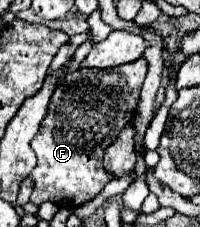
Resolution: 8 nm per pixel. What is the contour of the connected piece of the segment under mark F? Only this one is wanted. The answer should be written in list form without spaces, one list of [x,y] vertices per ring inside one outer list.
[[[139,57],[137,61],[119,65],[115,71],[77,69],[65,77],[53,93],[41,133],[33,139],[37,165],[31,173],[35,181],[31,203],[41,205],[51,201],[59,207],[79,207],[107,185],[107,173],[101,169],[103,151],[129,125],[145,75],[147,59]]]

